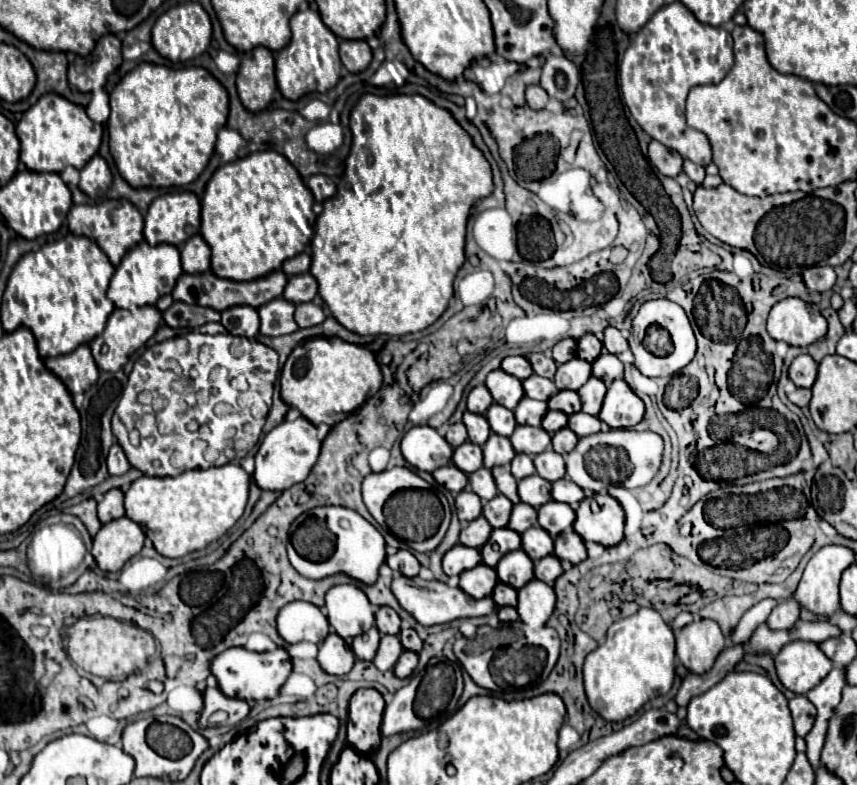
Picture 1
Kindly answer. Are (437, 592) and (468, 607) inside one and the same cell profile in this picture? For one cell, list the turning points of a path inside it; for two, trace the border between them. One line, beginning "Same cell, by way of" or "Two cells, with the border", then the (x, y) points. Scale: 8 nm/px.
Same cell, by way of (451, 603)

